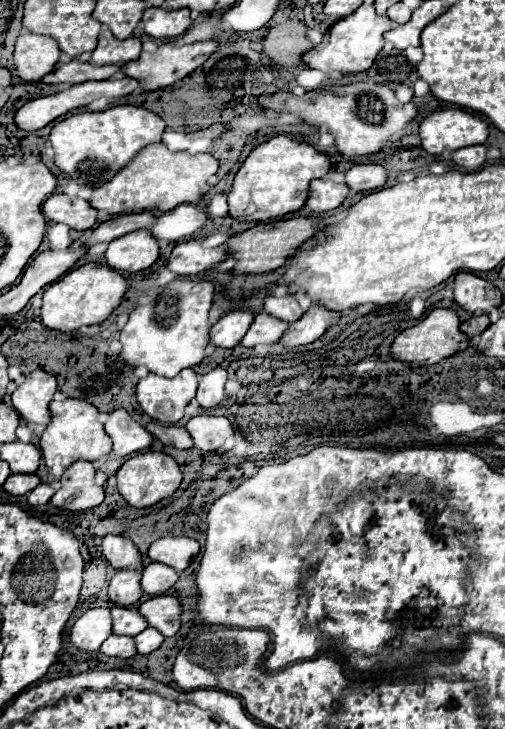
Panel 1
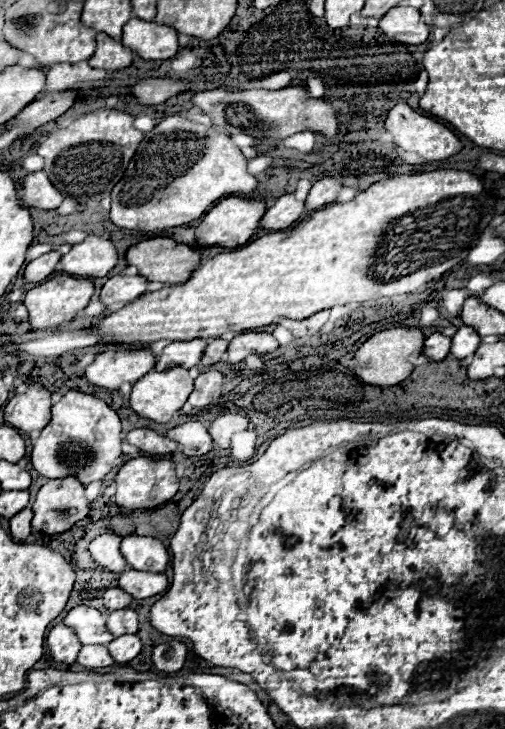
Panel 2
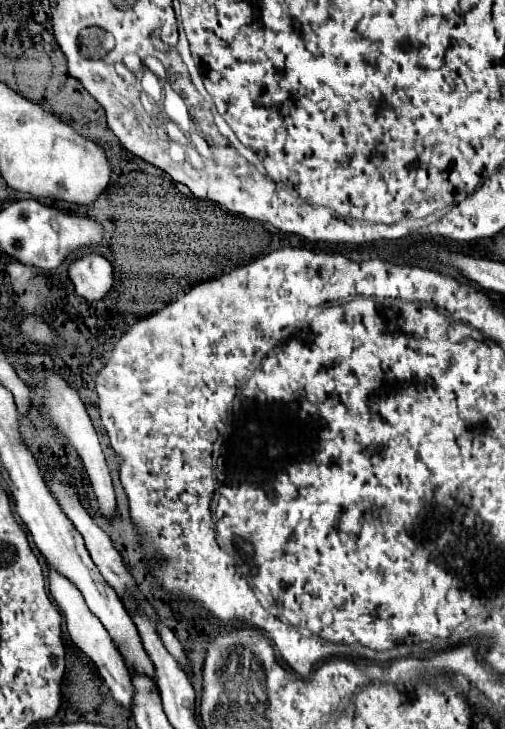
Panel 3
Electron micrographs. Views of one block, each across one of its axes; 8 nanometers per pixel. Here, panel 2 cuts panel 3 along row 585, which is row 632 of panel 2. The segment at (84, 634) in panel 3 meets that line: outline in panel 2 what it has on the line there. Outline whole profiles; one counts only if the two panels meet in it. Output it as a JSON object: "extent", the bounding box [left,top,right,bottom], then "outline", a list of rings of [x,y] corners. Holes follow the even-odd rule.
{"extent":[46,624,82,664],"outline":[[[56,624],[48,638],[46,638],[46,644],[48,644],[48,650],[50,650],[50,656],[56,660],[56,662],[64,662],[64,664],[74,664],[82,644],[78,642],[76,634],[64,626],[64,624]]]}

